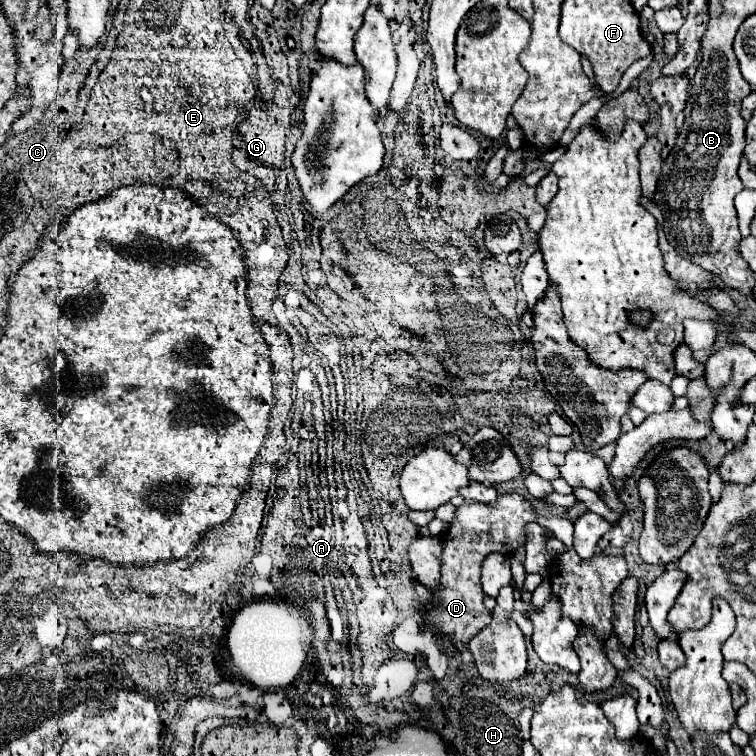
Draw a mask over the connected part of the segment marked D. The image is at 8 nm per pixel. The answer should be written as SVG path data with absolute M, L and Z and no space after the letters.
M518 492L500 494L496 502L480 504L476 500L466 500L458 510L456 518L450 522L444 536L444 558L442 558L442 576L440 590L434 594L434 612L426 614L426 622L442 636L452 642L468 644L490 622L490 612L482 602L482 582L480 582L480 564L492 554L512 554L518 546L524 544L524 524L536 520L536 508Z

